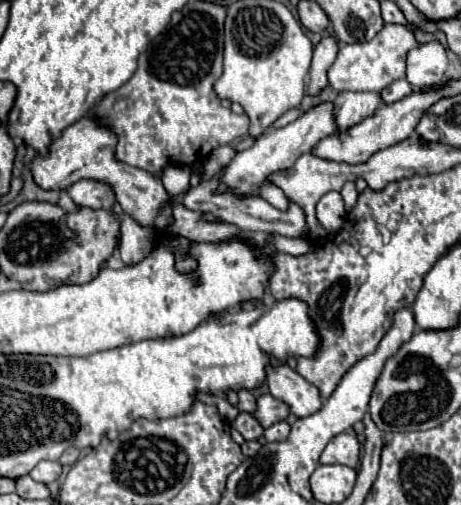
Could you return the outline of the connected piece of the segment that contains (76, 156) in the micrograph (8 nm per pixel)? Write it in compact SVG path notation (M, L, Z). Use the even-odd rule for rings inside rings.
M82 117L74 125L66 127L58 139L54 139L48 147L48 155L36 153L34 159L28 163L30 173L38 187L46 191L60 191L68 189L80 179L92 179L100 181L112 187L116 201L124 209L124 213L132 215L140 225L150 225L154 229L164 229L168 225L168 199L170 195L162 187L162 181L158 175L152 175L144 169L130 167L126 163L120 163L114 159L114 145L116 135L112 135L108 129L98 127L90 117Z

